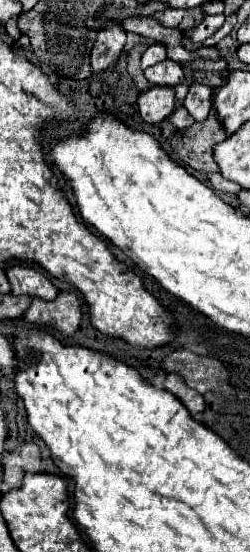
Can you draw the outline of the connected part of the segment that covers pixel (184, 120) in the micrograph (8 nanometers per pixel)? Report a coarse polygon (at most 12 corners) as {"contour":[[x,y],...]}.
{"contour":[[183,106],[169,116],[175,128],[187,128],[195,120]]}

